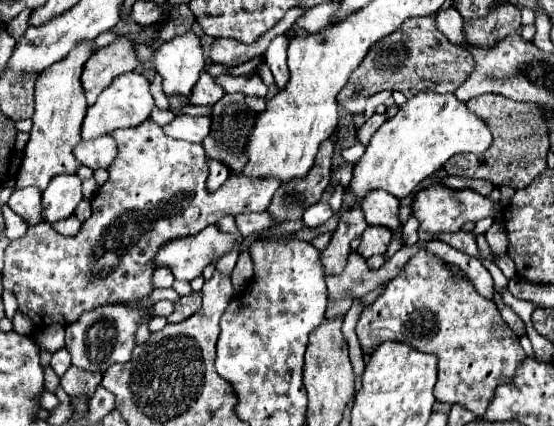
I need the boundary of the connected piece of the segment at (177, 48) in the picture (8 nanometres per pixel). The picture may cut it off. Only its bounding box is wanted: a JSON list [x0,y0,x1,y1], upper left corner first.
[142,31,204,97]

